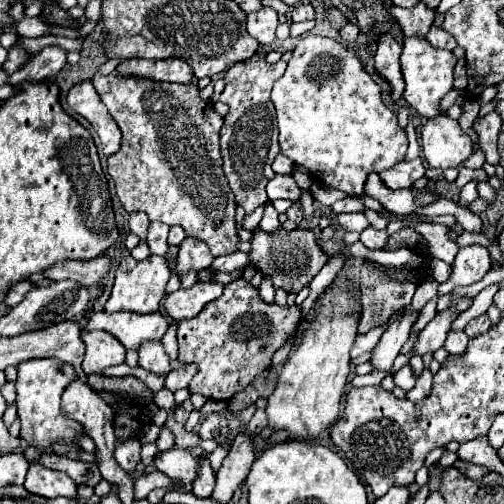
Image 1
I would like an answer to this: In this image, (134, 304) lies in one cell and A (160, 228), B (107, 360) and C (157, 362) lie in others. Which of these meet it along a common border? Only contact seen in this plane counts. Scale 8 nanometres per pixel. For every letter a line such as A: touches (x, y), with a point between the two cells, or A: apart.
A: touches (158, 256)
B: apart
C: apart

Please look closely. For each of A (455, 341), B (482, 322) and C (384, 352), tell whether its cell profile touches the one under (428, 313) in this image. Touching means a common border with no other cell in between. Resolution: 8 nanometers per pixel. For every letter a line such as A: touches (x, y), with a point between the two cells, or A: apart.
A: apart
B: apart
C: touches (409, 333)

